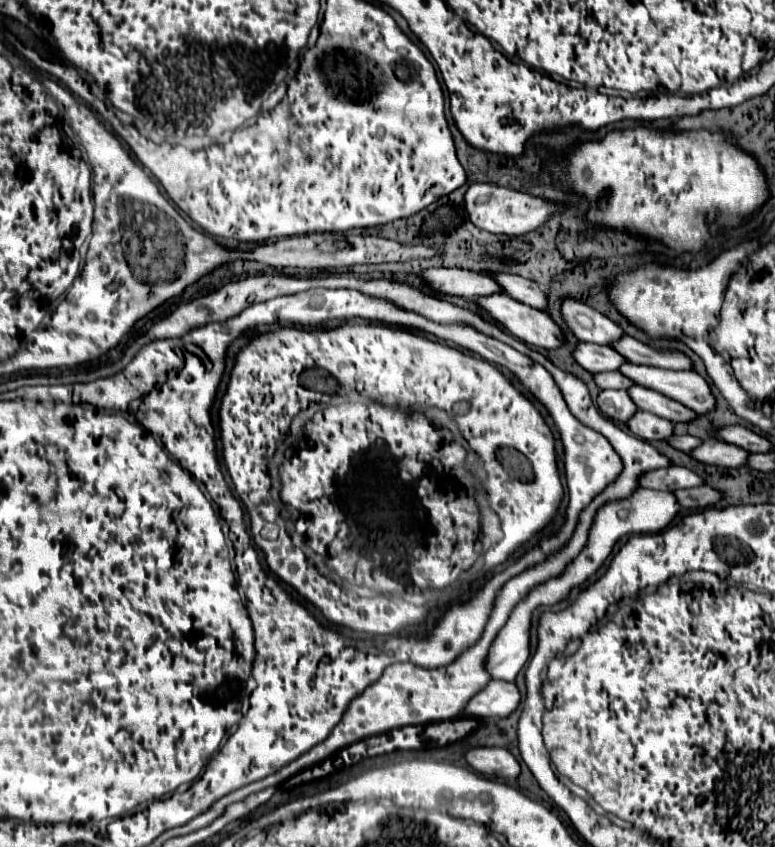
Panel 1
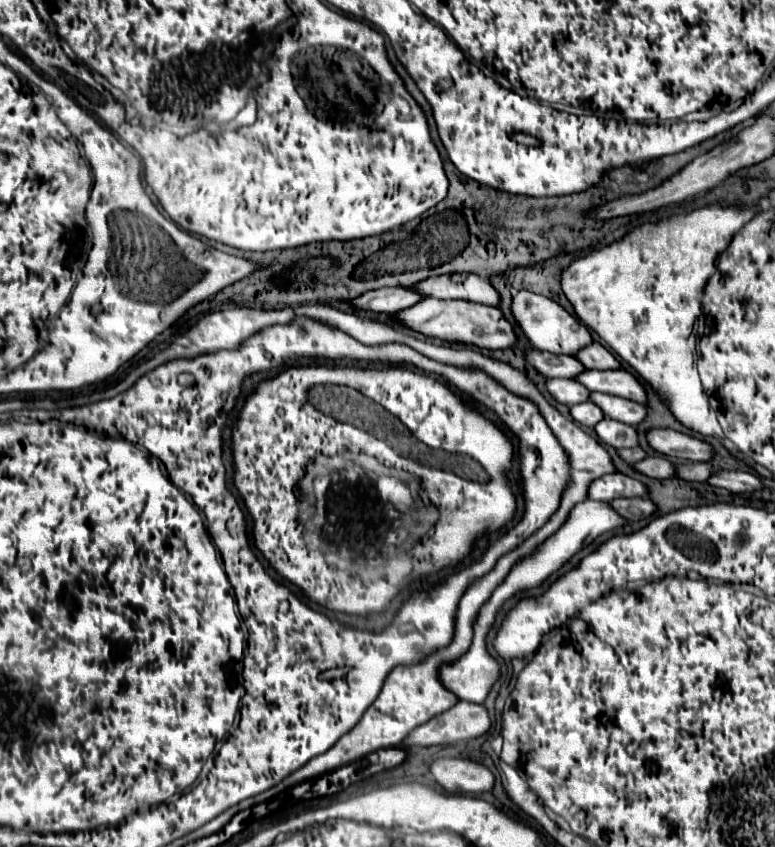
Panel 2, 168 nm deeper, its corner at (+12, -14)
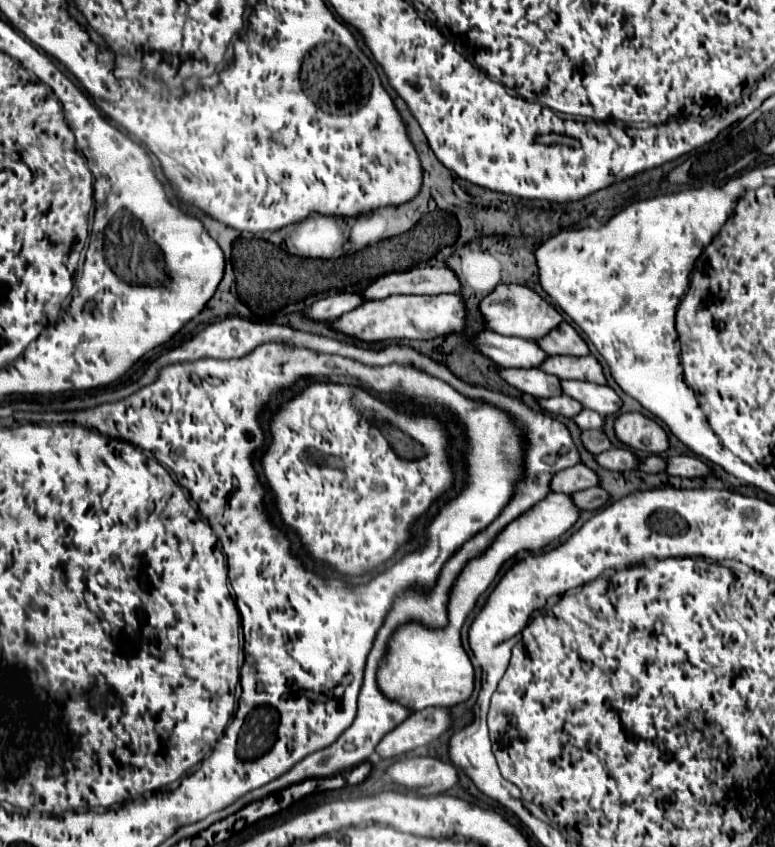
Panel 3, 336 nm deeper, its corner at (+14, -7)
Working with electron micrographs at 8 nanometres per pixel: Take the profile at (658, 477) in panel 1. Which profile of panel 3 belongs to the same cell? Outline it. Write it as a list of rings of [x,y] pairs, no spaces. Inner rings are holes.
[[[582,463],[556,473],[556,477],[552,479],[552,491],[568,493],[568,495],[590,489],[590,487],[598,487],[598,485],[600,485],[600,477]]]

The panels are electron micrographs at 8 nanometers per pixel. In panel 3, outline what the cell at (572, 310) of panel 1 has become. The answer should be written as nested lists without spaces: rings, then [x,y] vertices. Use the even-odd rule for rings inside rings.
[[[498,285],[482,303],[480,303],[480,313],[484,317],[484,323],[500,333],[500,335],[516,335],[516,337],[524,337],[524,339],[542,339],[546,337],[552,329],[556,329],[556,325],[564,323],[564,315],[548,301],[544,301],[534,289],[526,287],[526,285]]]

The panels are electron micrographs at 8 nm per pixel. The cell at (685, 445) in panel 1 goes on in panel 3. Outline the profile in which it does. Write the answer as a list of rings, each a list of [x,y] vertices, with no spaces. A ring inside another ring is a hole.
[[[582,431],[582,441],[584,441],[586,449],[596,455],[614,447],[604,431]]]

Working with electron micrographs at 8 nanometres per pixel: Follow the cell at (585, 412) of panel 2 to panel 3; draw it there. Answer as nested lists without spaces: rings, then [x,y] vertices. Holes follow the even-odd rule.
[[[560,395],[560,397],[550,397],[550,399],[538,399],[540,401],[540,405],[546,409],[546,411],[550,411],[550,413],[554,413],[554,415],[562,415],[562,417],[576,417],[584,407],[580,407],[578,405],[578,401],[576,399],[572,399],[572,397],[566,397],[566,395]]]

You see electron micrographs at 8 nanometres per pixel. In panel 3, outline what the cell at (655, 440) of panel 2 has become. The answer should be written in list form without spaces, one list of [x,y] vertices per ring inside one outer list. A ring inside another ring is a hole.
[[[622,413],[614,423],[616,435],[626,445],[640,453],[662,455],[670,449],[666,431],[650,417],[642,413]]]

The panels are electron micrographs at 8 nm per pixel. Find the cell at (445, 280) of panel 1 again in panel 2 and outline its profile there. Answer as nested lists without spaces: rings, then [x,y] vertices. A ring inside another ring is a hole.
[[[380,288],[370,290],[358,298],[354,298],[350,304],[356,310],[374,312],[374,314],[394,314],[404,308],[410,308],[412,304],[420,302],[422,296],[418,296],[410,288]]]

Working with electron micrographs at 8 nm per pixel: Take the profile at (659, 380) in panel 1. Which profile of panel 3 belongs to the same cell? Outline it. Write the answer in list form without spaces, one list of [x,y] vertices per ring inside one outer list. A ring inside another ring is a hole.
[[[554,355],[544,363],[544,371],[562,377],[562,379],[580,379],[604,385],[604,369],[596,357],[568,357],[568,355]]]

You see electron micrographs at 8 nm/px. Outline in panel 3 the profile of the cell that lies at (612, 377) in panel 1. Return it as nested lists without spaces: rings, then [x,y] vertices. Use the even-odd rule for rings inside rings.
[[[502,369],[500,375],[516,389],[534,397],[558,397],[562,395],[560,377],[554,377],[542,369]]]

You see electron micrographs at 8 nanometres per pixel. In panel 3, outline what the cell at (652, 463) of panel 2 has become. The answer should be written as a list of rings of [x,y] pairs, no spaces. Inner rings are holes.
[[[610,449],[596,455],[596,461],[610,471],[632,471],[640,465],[640,457],[630,449]]]

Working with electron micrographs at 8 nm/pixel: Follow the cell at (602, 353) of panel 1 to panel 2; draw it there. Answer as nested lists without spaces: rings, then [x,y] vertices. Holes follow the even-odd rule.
[[[536,348],[526,350],[524,360],[546,378],[574,378],[576,374],[584,372],[584,366],[574,356],[550,354]]]

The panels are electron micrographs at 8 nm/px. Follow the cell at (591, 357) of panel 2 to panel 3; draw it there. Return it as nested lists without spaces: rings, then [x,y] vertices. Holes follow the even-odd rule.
[[[570,323],[548,333],[548,337],[540,339],[538,345],[544,347],[544,351],[548,351],[550,355],[572,355],[572,357],[590,355],[588,343],[582,339],[582,335]]]

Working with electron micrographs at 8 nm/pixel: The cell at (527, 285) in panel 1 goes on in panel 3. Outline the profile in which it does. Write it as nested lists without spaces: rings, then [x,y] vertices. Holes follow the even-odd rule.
[[[442,265],[442,267],[422,267],[400,273],[390,273],[380,277],[376,285],[364,291],[368,299],[386,299],[390,295],[440,295],[440,293],[460,293],[462,283],[458,275]]]

